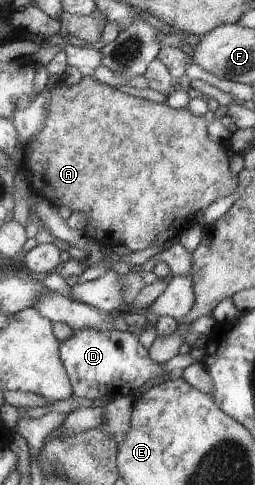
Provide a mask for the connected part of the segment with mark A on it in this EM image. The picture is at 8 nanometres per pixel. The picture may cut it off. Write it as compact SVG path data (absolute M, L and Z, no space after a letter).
M85 72L83 78L76 84L68 86L62 82L56 87L50 91L49 101L46 103L43 128L31 138L30 142L26 143L22 150L19 170L28 180L32 194L42 196L44 200L48 200L50 204L58 208L65 206L71 212L86 214L86 222L82 230L88 239L94 239L101 247L109 249L114 245L120 245L126 246L132 252L151 247L157 235L165 230L171 230L174 235L182 236L182 233L193 224L196 212L202 211L216 199L229 196L237 188L238 178L236 174L231 174L228 162L232 150L227 142L214 142L208 138L203 115L196 116L188 108L170 108L165 103L156 104L150 100L124 94L117 88L92 80L89 72Z

